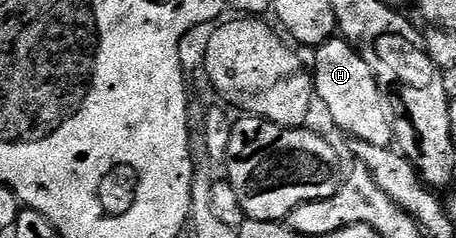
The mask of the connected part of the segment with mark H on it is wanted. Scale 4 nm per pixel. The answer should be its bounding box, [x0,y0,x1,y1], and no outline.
[312,39,394,147]

